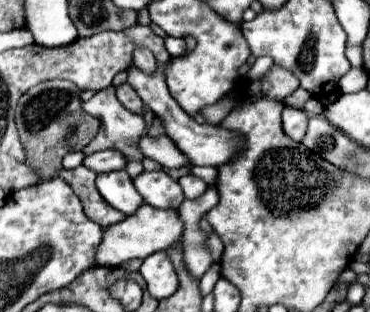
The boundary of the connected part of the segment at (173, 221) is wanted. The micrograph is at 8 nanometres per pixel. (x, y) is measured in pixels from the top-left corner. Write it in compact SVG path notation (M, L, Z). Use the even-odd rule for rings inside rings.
M143 205L135 215L127 217L121 223L115 223L111 227L105 229L101 247L97 249L97 265L109 265L109 267L117 267L123 261L135 259L135 257L149 257L155 251L163 251L169 249L171 245L181 241L185 223L179 217L177 209L157 209L151 205Z

